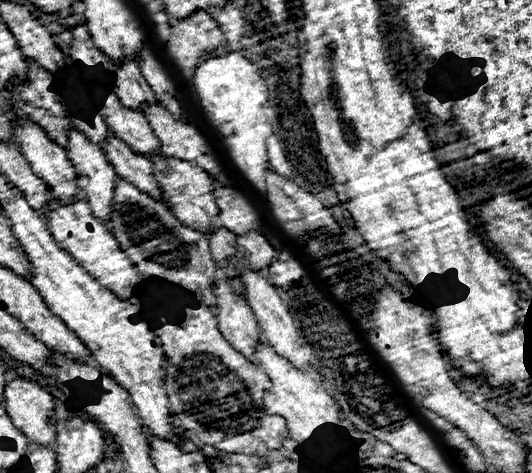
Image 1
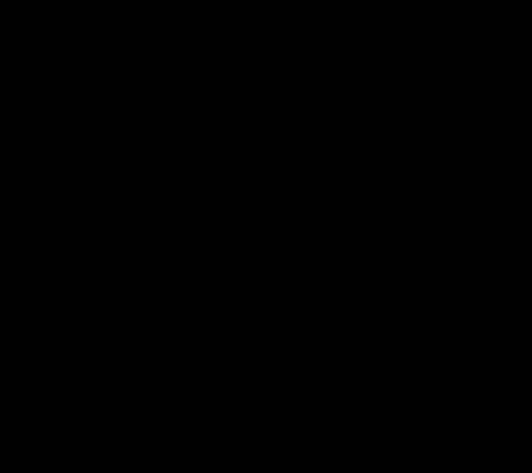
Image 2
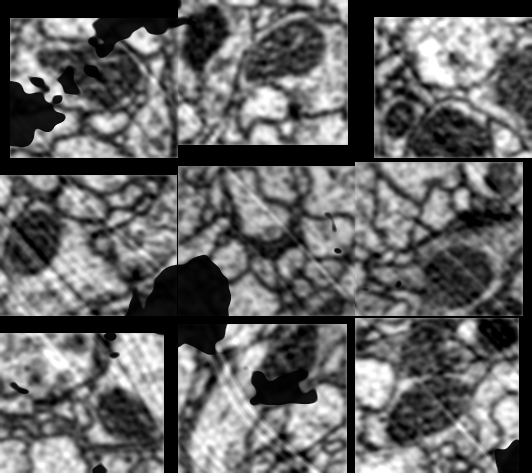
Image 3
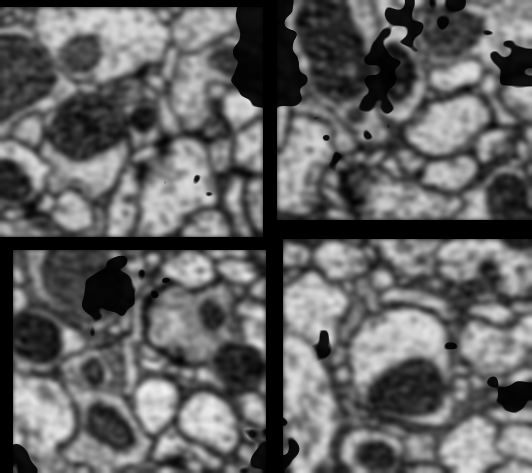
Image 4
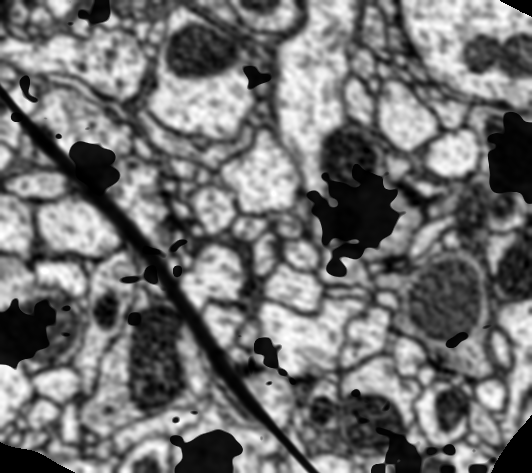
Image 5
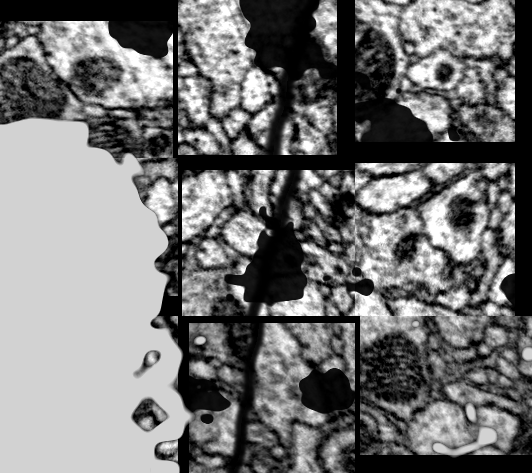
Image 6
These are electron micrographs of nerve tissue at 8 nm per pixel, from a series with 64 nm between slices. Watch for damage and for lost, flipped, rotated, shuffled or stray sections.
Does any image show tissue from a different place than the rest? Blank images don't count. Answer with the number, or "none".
1

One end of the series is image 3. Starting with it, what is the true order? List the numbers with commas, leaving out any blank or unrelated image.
3, 5, 4, 6

